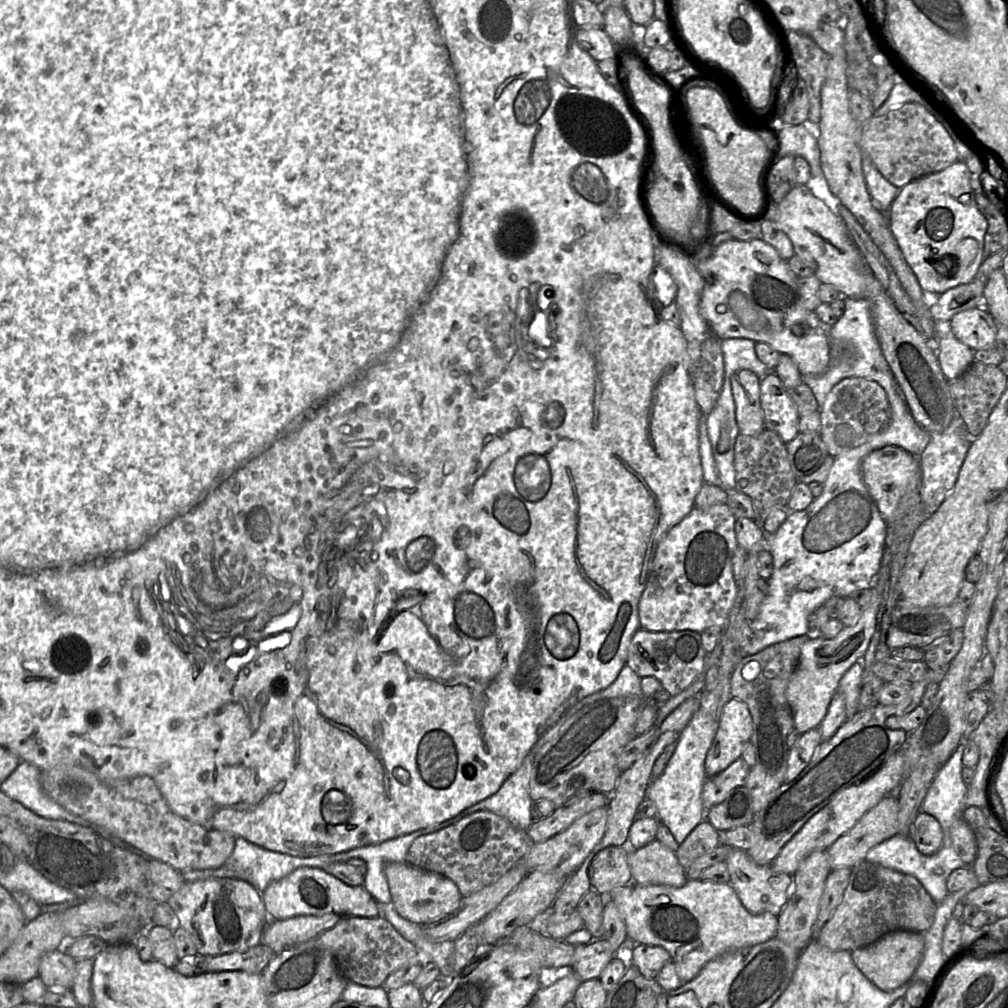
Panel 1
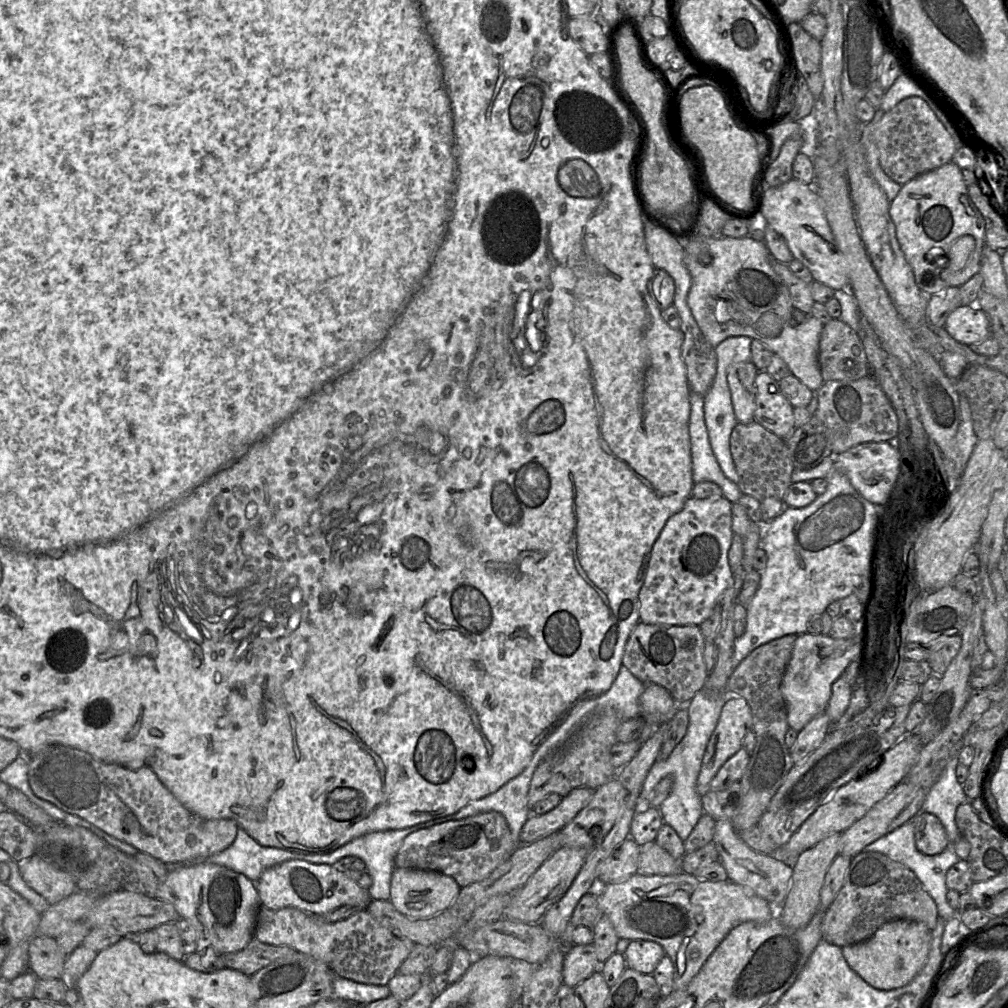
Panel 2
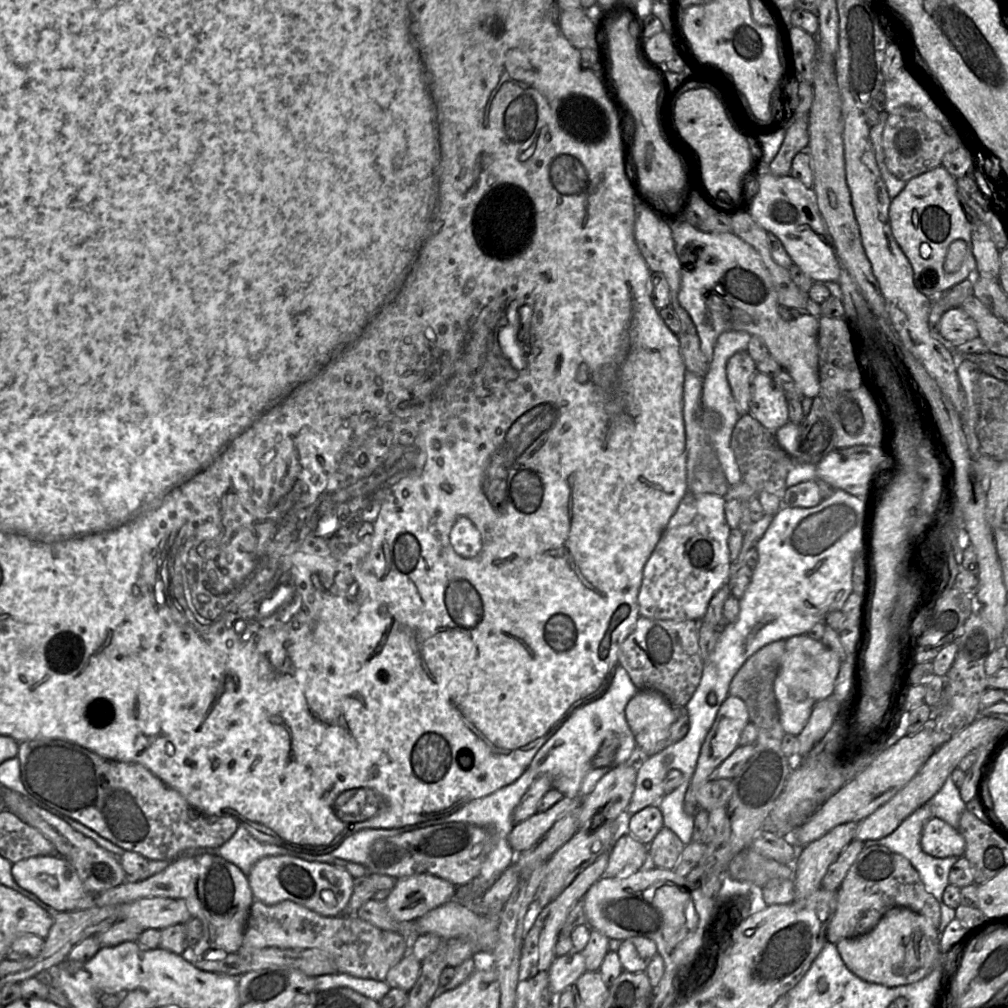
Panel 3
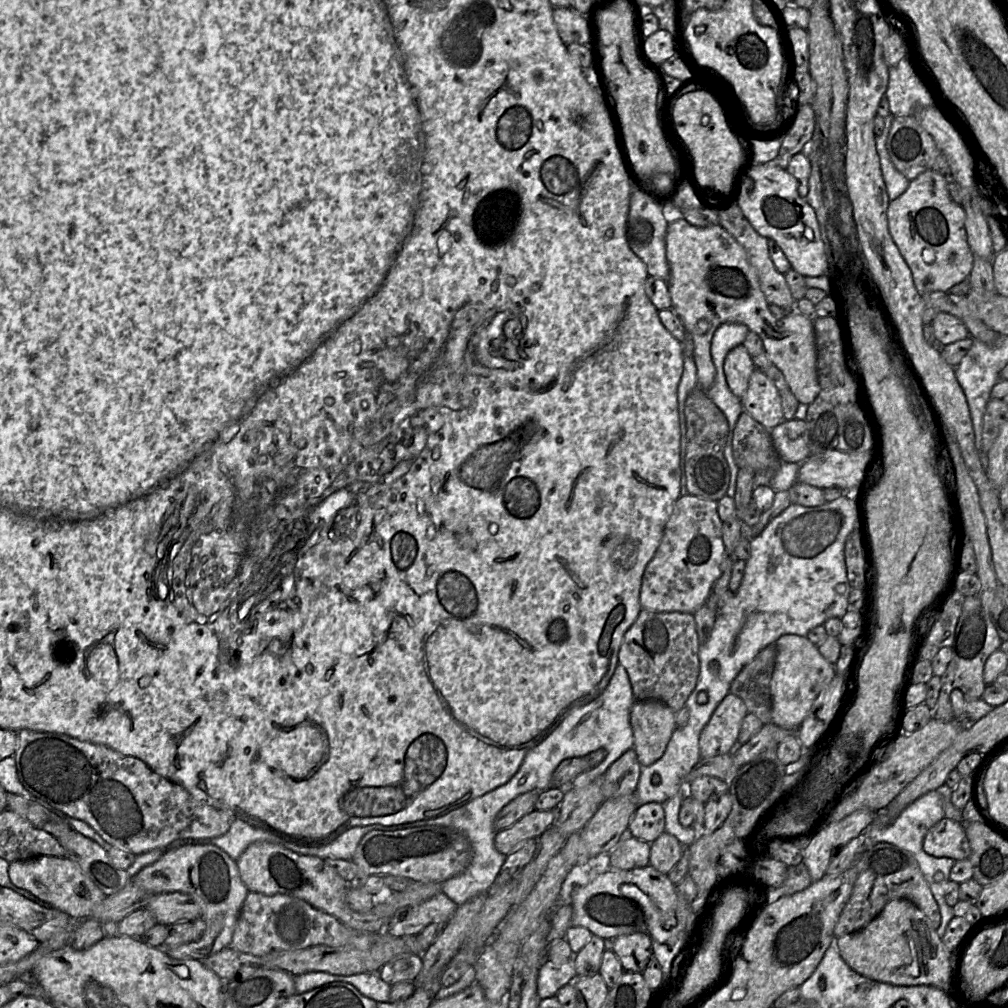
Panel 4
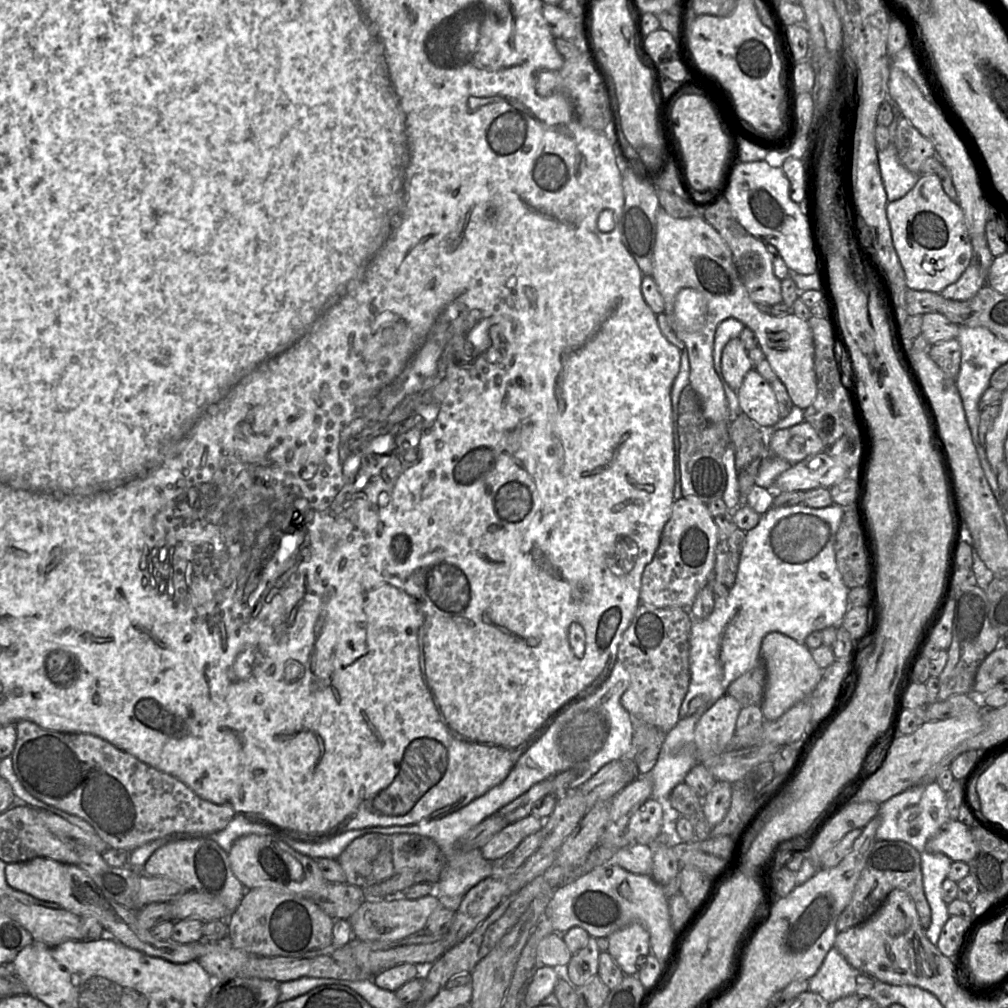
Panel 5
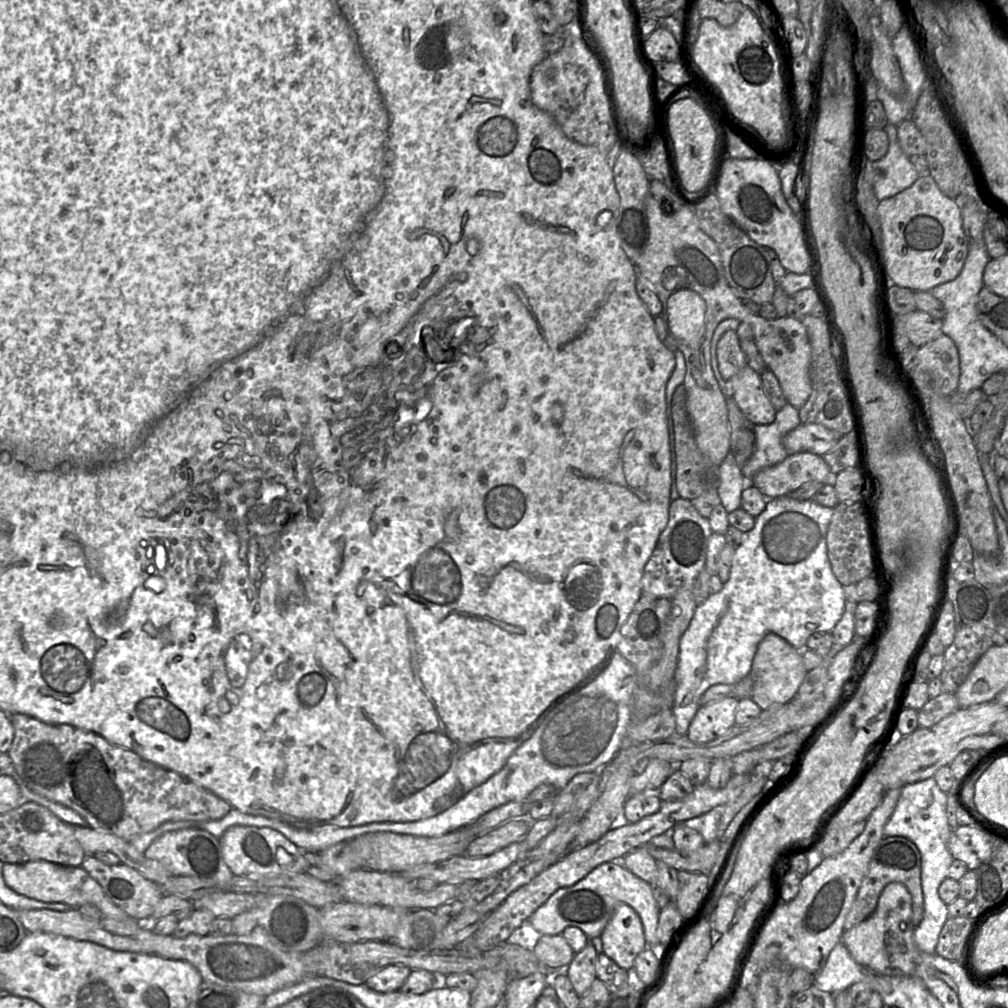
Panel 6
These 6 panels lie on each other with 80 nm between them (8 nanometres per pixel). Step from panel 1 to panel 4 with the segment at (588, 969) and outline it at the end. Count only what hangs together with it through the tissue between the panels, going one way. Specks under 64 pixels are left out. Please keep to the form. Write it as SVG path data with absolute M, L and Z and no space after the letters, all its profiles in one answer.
M573 958L563 964L545 960L537 979L537 992L541 1000L556 997L560 988L577 979Z

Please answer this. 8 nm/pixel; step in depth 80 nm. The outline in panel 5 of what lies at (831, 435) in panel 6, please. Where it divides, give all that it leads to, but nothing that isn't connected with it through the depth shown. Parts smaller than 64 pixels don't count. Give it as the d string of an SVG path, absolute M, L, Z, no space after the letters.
M805 420L775 431L769 439L769 451L791 464L796 464L826 449L814 428Z

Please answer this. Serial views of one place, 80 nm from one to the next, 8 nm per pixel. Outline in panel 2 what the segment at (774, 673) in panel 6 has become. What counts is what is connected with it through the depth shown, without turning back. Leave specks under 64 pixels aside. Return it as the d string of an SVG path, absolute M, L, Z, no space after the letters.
M870 601L863 605L861 618L852 637L836 639L830 635L804 633L795 640L791 659L780 686L786 704L789 728L799 732L815 716L825 712L833 683L841 677L853 660L861 659L867 654L869 607Z

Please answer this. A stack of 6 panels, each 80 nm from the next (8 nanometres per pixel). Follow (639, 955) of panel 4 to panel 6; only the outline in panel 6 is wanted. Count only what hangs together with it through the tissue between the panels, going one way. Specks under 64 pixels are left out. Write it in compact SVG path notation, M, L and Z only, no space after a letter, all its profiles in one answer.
M619 905L615 909L611 919L609 920L608 924L601 933L600 938L603 944L603 954L612 959L621 968L627 971L632 971L633 977L633 967L635 959L639 953L641 953L644 949L647 948L643 925L640 917L635 912L635 910L629 907L628 905Z

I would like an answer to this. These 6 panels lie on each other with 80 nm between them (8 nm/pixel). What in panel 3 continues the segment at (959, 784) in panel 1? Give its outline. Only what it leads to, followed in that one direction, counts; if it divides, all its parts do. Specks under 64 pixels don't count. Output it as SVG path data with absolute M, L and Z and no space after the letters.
M951 775L928 803L933 817L945 821L955 829L959 828L960 816L966 803L961 799L959 788L954 784Z

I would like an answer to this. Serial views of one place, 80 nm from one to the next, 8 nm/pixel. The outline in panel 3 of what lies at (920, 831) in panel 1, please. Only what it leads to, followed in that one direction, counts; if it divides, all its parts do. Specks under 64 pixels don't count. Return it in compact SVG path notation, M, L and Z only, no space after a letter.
M937 817L925 823L920 846L924 853L935 858L961 857L965 852L965 840L958 829Z

